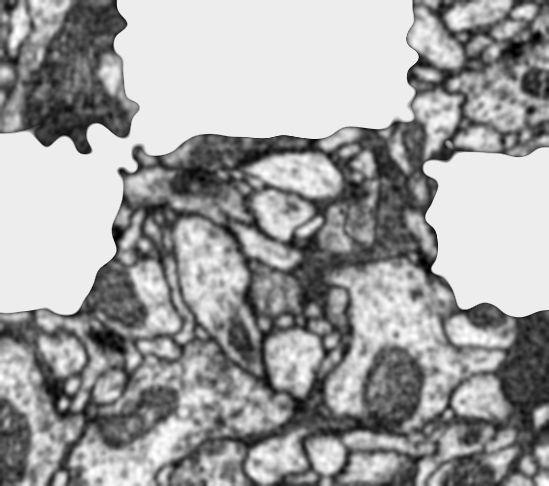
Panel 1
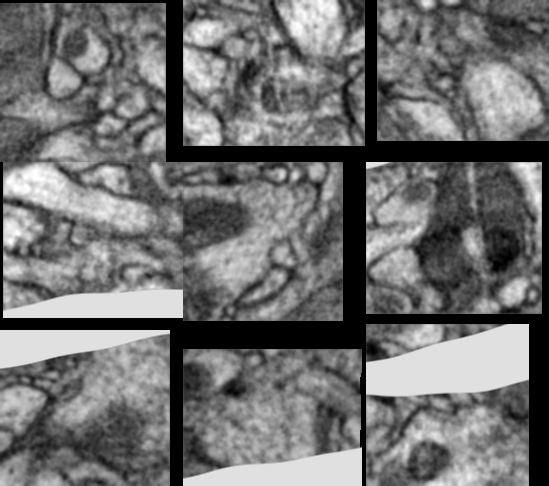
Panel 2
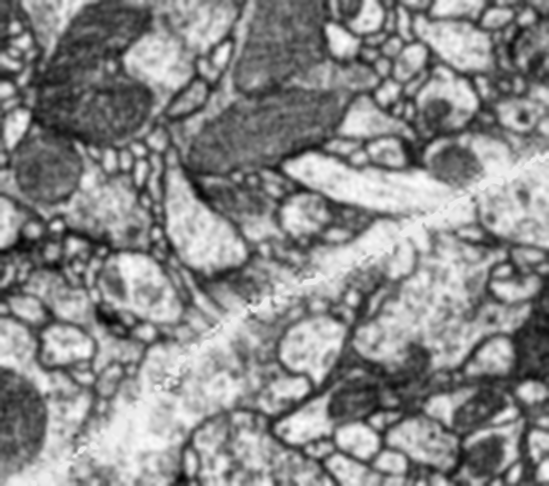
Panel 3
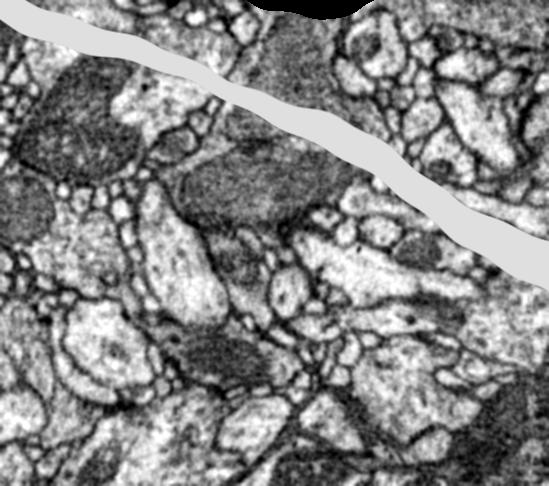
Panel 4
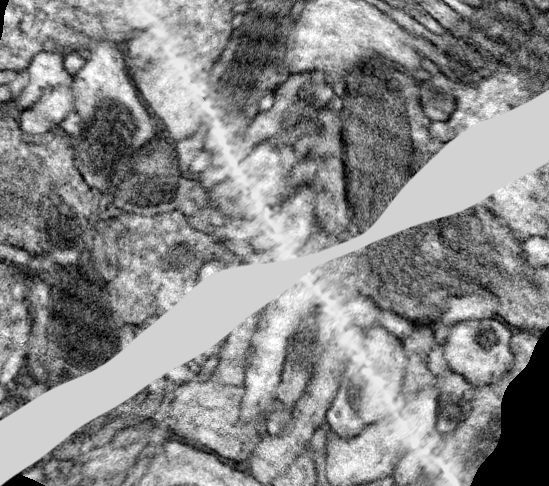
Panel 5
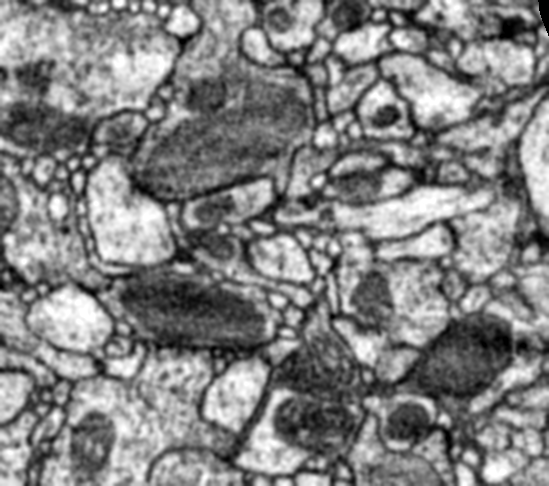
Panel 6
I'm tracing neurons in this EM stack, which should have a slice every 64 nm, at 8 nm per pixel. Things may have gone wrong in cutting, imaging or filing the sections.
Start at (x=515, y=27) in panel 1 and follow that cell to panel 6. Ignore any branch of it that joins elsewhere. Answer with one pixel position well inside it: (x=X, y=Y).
(x=413, y=40)

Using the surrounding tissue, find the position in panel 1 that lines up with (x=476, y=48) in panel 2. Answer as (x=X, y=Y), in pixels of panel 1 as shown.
(x=173, y=204)

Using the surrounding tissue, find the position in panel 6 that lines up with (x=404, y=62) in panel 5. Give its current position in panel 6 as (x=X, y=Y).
(x=115, y=171)

